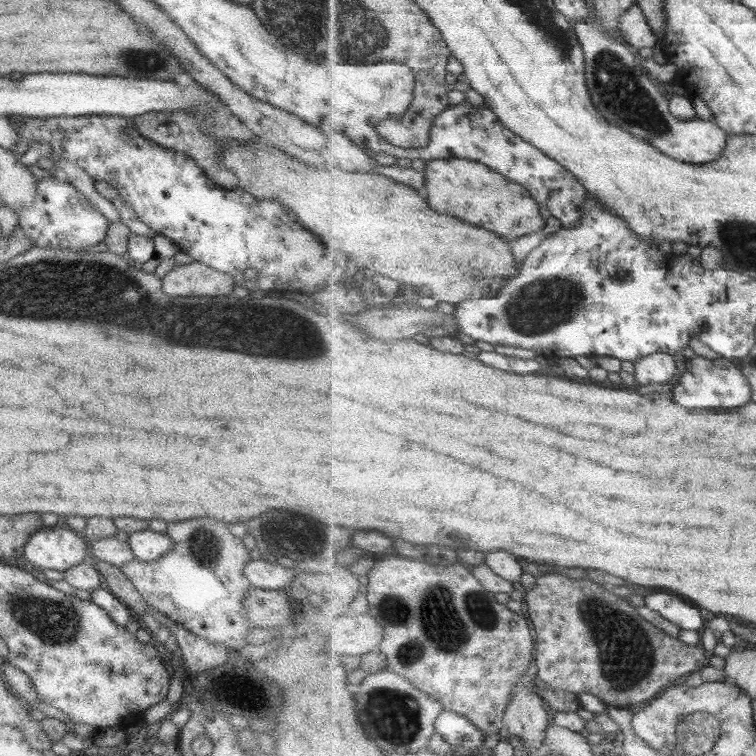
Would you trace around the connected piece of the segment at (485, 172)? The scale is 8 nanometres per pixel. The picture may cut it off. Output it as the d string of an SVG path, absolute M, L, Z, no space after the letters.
M462 158L428 161L425 173L425 193L434 210L442 214L458 216L470 224L496 232L508 238L508 241L546 228L547 213L533 197L531 190L506 178L504 174L494 172L480 161Z

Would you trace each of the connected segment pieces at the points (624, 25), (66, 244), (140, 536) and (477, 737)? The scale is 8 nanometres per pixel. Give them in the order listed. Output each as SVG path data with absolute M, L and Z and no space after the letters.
M639 5L626 11L621 20L621 39L635 50L656 48L659 42L653 38L652 29L648 26L647 15Z
M61 175L38 180L36 199L30 207L17 212L19 226L32 240L34 246L50 250L68 249L74 252L86 251L90 246L102 242L112 222L96 210L90 201L70 181Z
M152 530L137 531L129 534L128 544L131 546L135 559L147 565L156 562L167 554L173 545L172 540L166 535Z
M445 709L440 714L436 728L460 755L474 754L486 744L486 733L471 718L450 709Z

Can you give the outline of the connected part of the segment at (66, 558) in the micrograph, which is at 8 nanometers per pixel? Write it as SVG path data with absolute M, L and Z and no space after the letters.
M43 526L26 542L23 556L38 570L64 572L89 561L90 545L83 535L70 528Z

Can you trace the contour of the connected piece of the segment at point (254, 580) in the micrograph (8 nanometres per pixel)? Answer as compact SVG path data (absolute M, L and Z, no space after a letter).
M251 560L246 564L243 574L252 587L268 590L282 590L289 587L299 570L285 568L278 563L261 560Z

